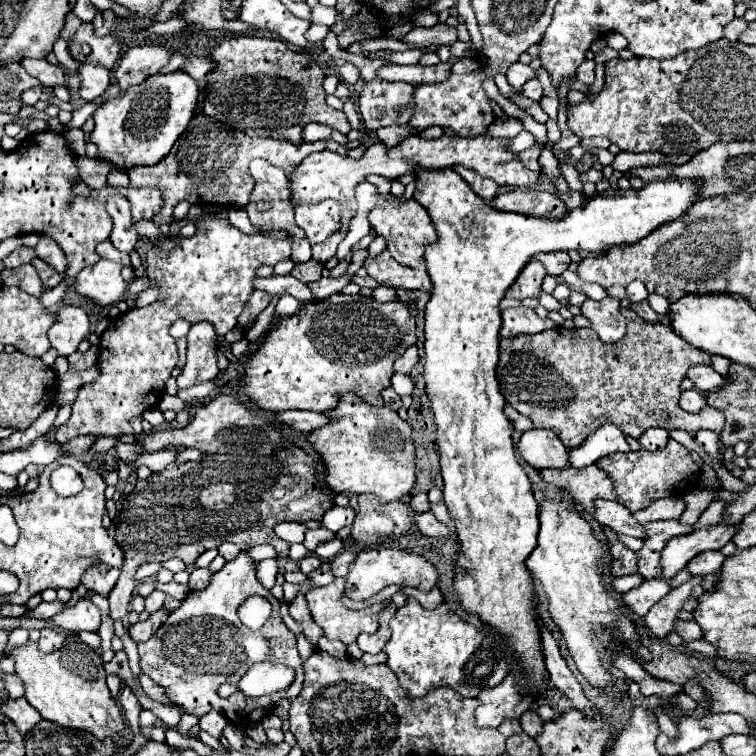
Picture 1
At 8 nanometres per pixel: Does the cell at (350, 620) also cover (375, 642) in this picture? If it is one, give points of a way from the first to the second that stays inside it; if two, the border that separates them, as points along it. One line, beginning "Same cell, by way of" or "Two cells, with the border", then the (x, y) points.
Two cells, with the border (356, 642), (357, 638), (362, 633), (375, 634), (375, 632), (377, 632), (377, 630), (379, 629), (378, 615), (384, 610), (385, 602)

